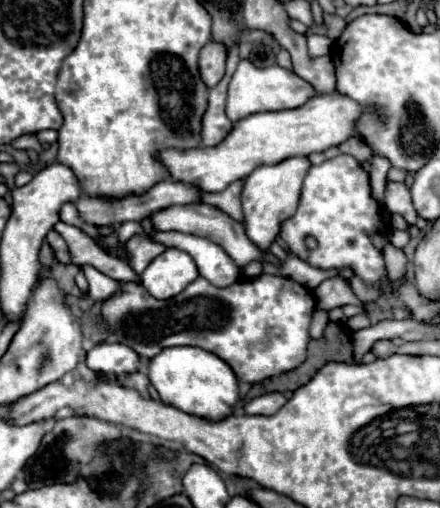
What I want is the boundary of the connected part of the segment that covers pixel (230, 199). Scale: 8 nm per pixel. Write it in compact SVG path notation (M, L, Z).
M236 180L234 184L230 184L226 190L216 192L216 194L202 194L202 202L220 208L222 212L226 212L228 216L232 216L234 220L242 222L242 206L240 206L240 190L242 190L242 180Z

